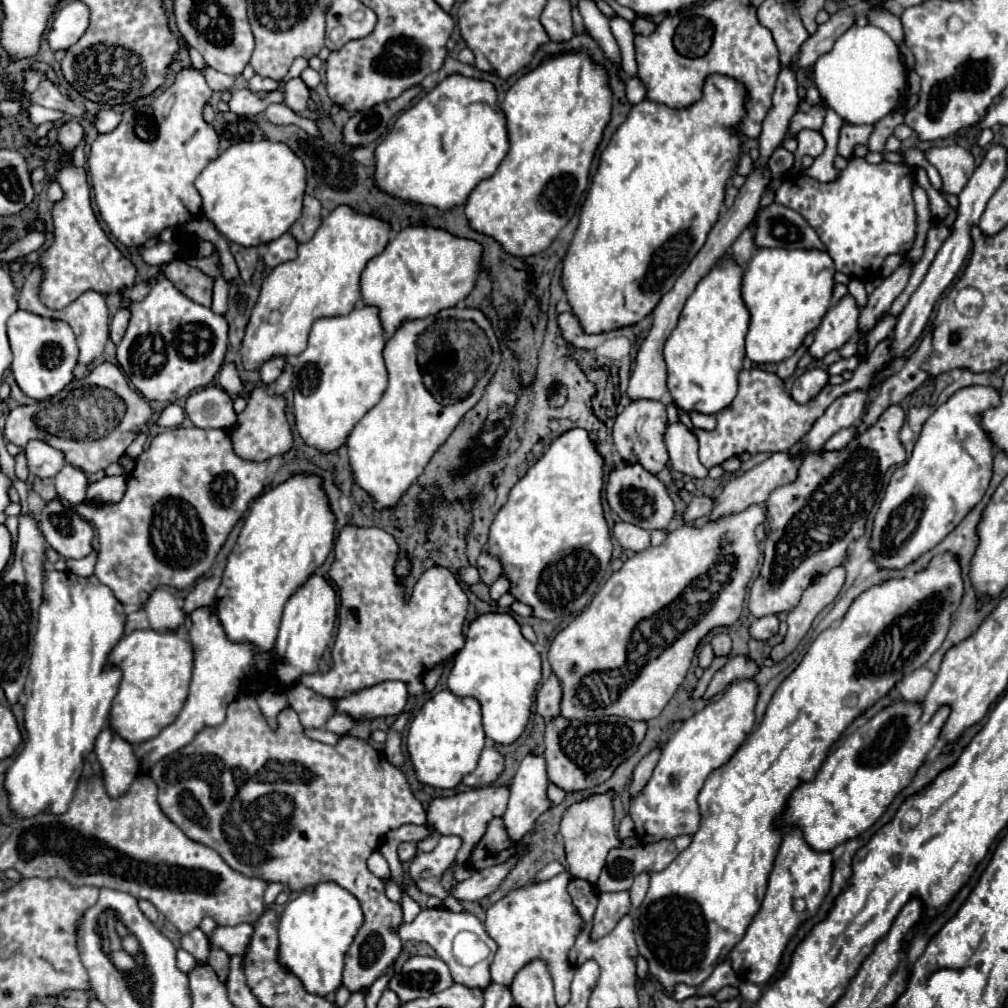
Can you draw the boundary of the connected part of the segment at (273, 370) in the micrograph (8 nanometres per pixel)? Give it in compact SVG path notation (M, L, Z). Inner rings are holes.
M273 358L273 360L265 362L265 364L261 366L261 370L259 370L261 380L263 380L265 384L273 384L273 382L281 376L281 372L283 372L285 364L287 364L287 360L285 360L285 358ZM277 364L279 364L279 366L277 366Z

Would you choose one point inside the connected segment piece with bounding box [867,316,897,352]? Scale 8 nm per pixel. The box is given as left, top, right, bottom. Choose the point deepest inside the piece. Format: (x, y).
(883, 330)

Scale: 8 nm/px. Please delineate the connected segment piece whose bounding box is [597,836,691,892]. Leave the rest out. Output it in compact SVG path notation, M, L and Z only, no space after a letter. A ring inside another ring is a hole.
M679 836L673 840L663 840L655 844L639 844L637 848L613 848L607 856L605 868L597 880L597 890L599 892L619 892L619 890L629 890L633 884L633 878L641 872L659 872L665 870L679 852L683 852L691 842L691 836Z

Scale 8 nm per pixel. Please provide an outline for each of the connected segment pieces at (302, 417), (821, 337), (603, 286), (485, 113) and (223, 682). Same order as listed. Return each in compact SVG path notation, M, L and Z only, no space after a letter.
M355 308L347 316L319 318L307 348L293 360L295 428L307 446L321 452L339 450L357 422L379 402L387 388L383 346L387 338L377 308Z
M845 294L835 306L827 310L819 328L815 330L815 340L809 346L813 358L823 358L827 352L841 348L857 332L859 306L851 294Z
M715 74L715 76L709 76L705 80L703 98L699 102L695 102L693 106L683 108L683 110L673 110L665 104L643 100L643 102L639 102L631 108L627 120L615 130L611 142L607 144L607 148L599 156L599 166L597 166L597 172L591 180L591 188L587 192L587 198L583 202L583 208L581 208L581 214L579 214L579 226L577 226L575 236L571 240L571 246L565 254L563 274L561 274L561 286L563 286L567 302L571 306L571 314L575 314L579 318L579 324L583 326L583 330L587 330L587 334L611 332L611 330L619 330L623 326L633 326L633 324L641 322L645 316L649 316L655 310L661 296L673 288L679 274L689 266L693 256L701 250L701 246L707 240L709 230L713 228L713 224L719 218L719 212L721 212L721 206L723 206L723 196L725 196L725 184L727 184L729 176L733 174L733 170L739 162L741 136L735 132L735 126L745 116L745 108L743 108L745 100L747 100L747 90L743 88L743 84L739 84L733 78Z
M453 74L397 118L385 140L375 148L373 180L381 192L393 198L421 206L435 206L447 212L453 206L465 204L471 190L483 178L491 178L491 174L495 174L495 166L499 166L505 154L507 126L503 112L497 106L497 92L493 84Z
M199 608L191 614L189 636L191 636L191 646L193 646L193 678L191 678L187 702L171 726L167 726L159 736L147 742L141 742L135 748L141 774L147 774L151 766L159 762L161 758L165 758L167 754L187 746L201 728L221 724L225 720L225 710L229 702L237 698L237 692L243 680L247 680L249 674L257 670L269 668L269 660L271 660L269 654L255 654L251 644L235 644L225 638L225 632L213 608Z

